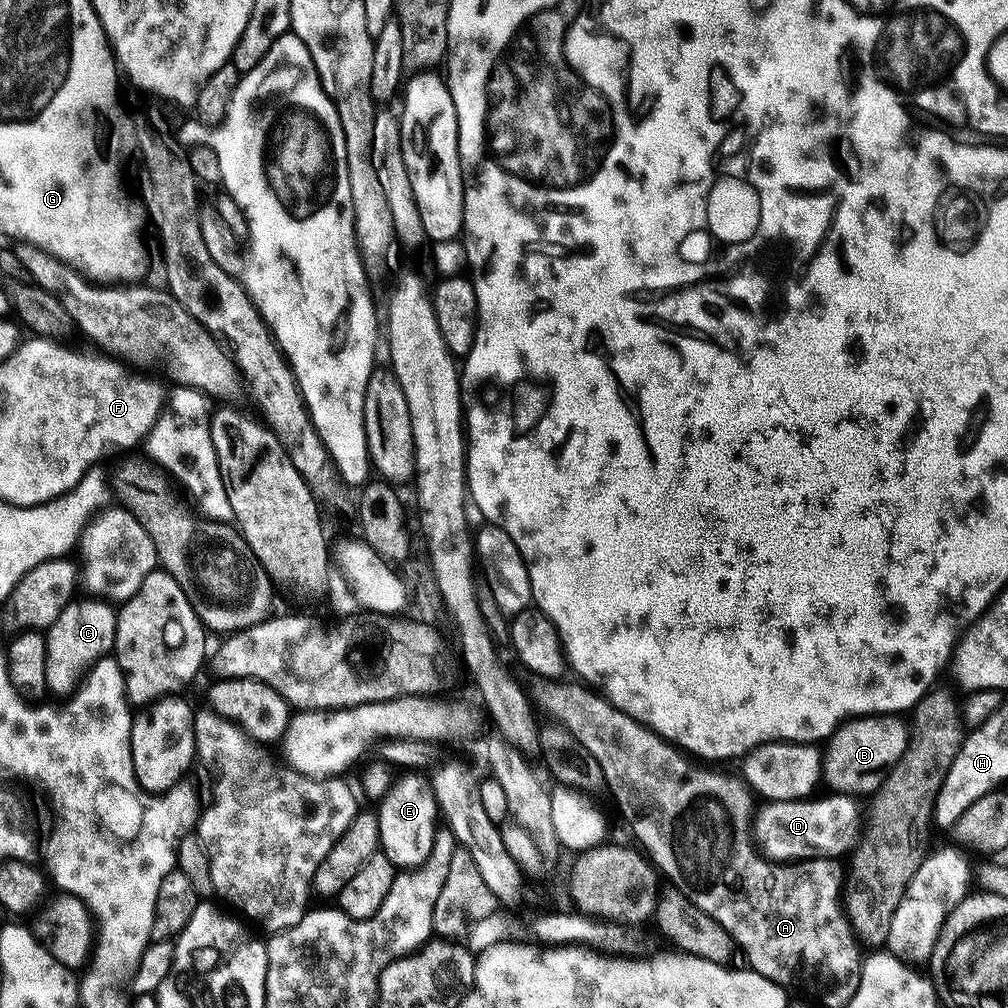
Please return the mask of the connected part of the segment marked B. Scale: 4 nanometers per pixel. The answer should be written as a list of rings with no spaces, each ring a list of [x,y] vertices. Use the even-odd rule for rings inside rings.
[[[877,714],[875,716],[857,716],[849,718],[828,737],[823,745],[822,754],[824,757],[824,770],[822,780],[825,785],[829,784],[833,793],[847,792],[859,794],[858,792],[875,793],[876,789],[886,778],[889,770],[902,758],[902,754],[908,745],[910,735],[910,724],[900,714]]]

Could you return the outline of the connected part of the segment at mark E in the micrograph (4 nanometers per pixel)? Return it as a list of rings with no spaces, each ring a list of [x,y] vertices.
[[[404,774],[379,801],[376,817],[380,831],[379,851],[390,858],[397,869],[413,870],[424,864],[434,846],[438,831],[438,809],[431,779],[424,774]]]

